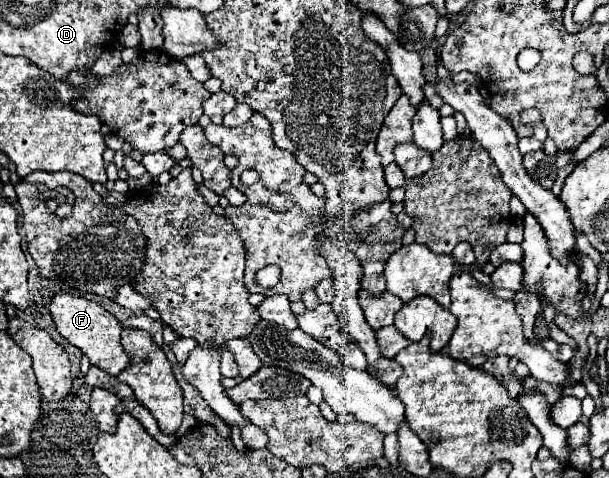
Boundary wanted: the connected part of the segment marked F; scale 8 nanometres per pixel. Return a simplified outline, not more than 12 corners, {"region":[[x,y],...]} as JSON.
{"region":[[56,294],[56,330],[118,376],[122,324],[94,300]]}

